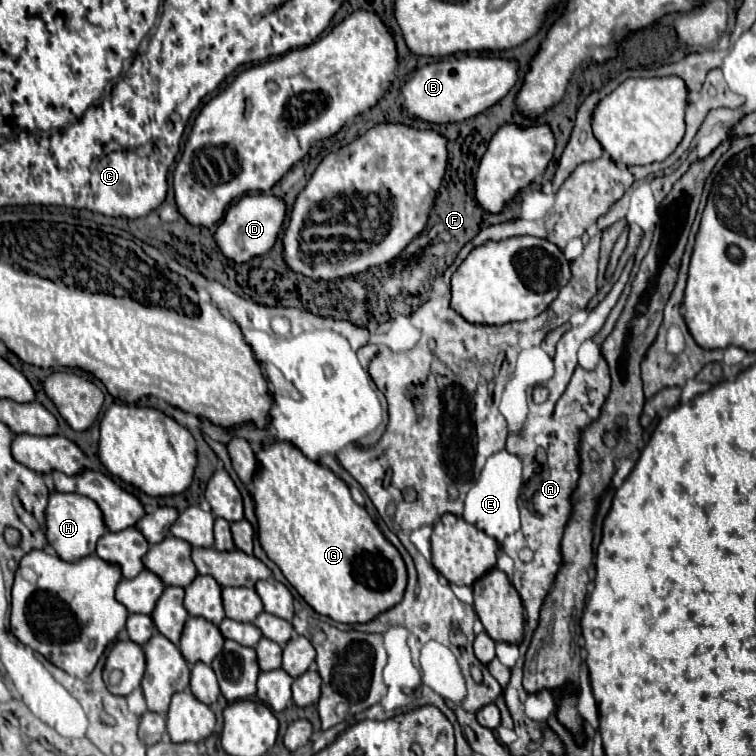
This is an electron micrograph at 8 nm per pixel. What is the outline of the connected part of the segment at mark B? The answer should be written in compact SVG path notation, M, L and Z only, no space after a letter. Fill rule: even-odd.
M463 56L417 68L401 86L401 110L431 124L467 120L499 102L517 80L517 64L501 58Z

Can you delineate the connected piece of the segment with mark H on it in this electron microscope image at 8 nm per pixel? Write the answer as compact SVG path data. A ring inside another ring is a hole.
M53 492L49 496L47 504L47 540L53 546L53 550L63 558L65 562L77 562L85 556L95 554L97 540L107 532L103 514L99 506L81 494L63 494L63 492Z

